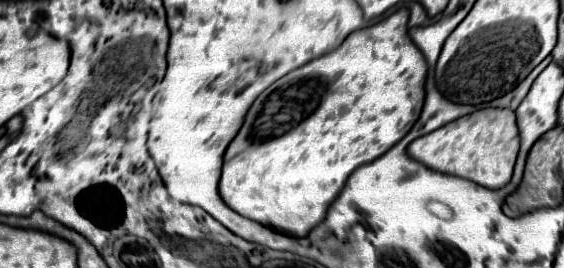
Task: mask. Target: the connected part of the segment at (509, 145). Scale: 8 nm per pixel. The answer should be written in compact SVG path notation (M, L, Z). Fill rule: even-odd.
M503 108L477 110L473 114L445 124L443 128L433 130L431 134L413 140L407 152L411 158L415 158L431 170L459 176L491 190L503 188L511 180L515 158L519 152L515 112Z

